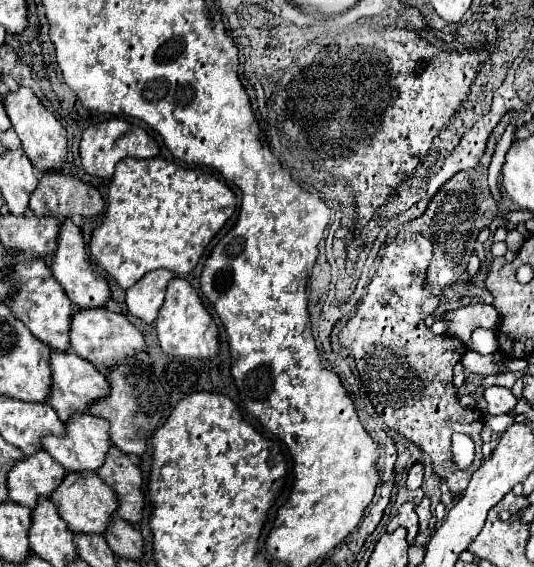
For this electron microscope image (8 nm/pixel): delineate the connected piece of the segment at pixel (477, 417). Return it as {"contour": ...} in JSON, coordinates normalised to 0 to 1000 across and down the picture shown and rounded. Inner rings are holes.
{"contour":[[[749,406],[738,420],[730,420],[719,451],[712,455],[704,469],[704,483],[697,487],[693,501],[685,504],[685,522],[678,526],[674,540],[667,543],[667,554],[644,571],[637,582],[637,607],[648,610],[659,628],[667,631],[667,649],[674,656],[678,677],[689,691],[689,702],[697,705],[704,727],[715,734],[715,741],[753,769],[760,769],[768,780],[783,783],[790,797],[798,797],[809,808],[813,832],[839,850],[843,864],[850,871],[861,871],[873,854],[880,850],[884,836],[903,817],[903,730],[895,723],[873,723],[861,716],[854,684],[846,677],[846,649],[861,631],[873,624],[873,607],[850,593],[839,589],[809,589],[809,582],[794,571],[794,561],[813,550],[824,536],[824,526],[809,519],[798,508],[798,480],[805,469],[805,455],[811,451],[809,427],[781,409]],[[850,762],[869,762],[888,776],[891,787],[891,808],[876,822],[876,829],[858,829],[846,822],[846,797],[843,797],[843,772]]]}

